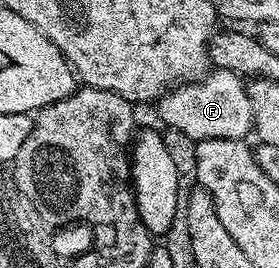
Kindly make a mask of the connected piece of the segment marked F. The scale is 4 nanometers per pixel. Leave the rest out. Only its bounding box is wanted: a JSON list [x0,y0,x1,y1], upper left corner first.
[157,69,254,142]

